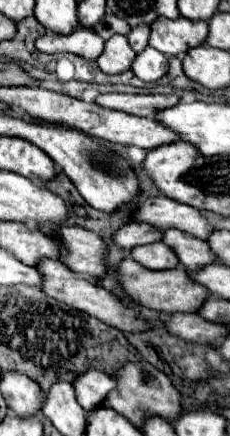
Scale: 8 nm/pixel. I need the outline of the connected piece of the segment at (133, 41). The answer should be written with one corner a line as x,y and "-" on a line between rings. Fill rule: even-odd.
142,23
142,25
134,27
134,29
128,33
128,43
130,43
130,47
138,53
138,51
142,51
142,49
148,45
148,37
150,37
150,27

